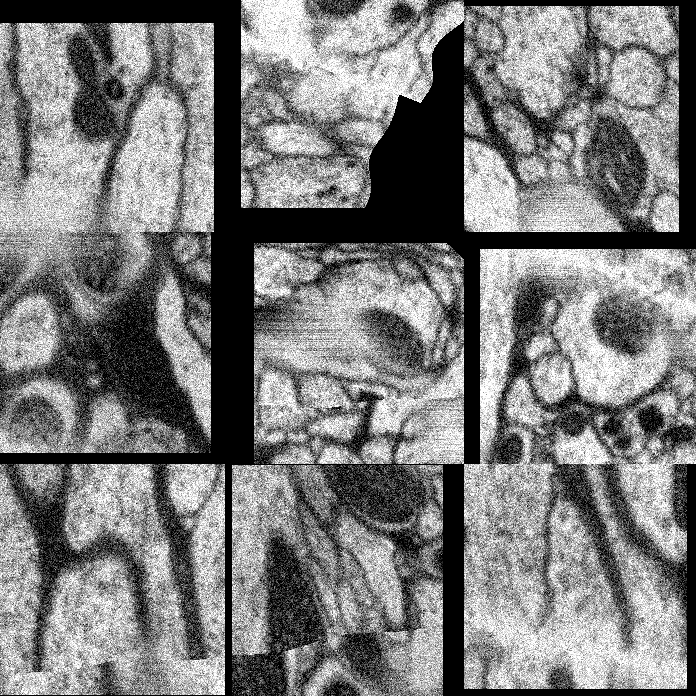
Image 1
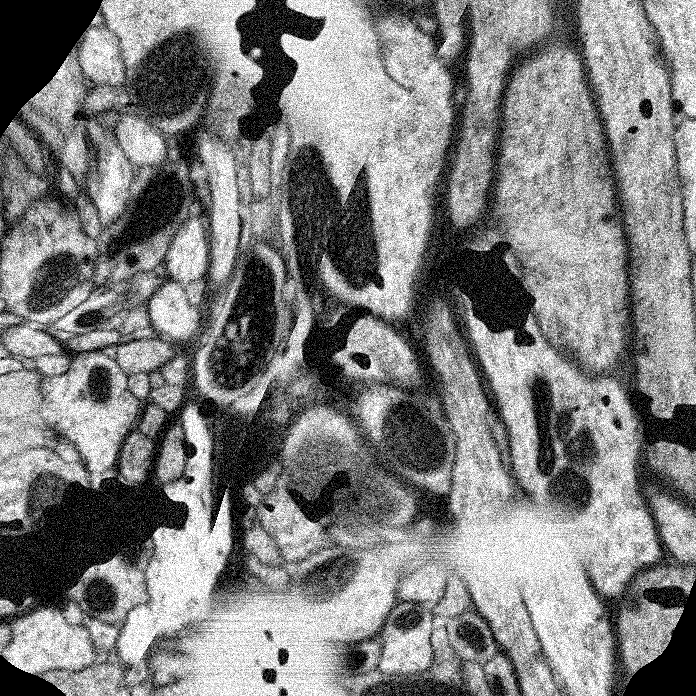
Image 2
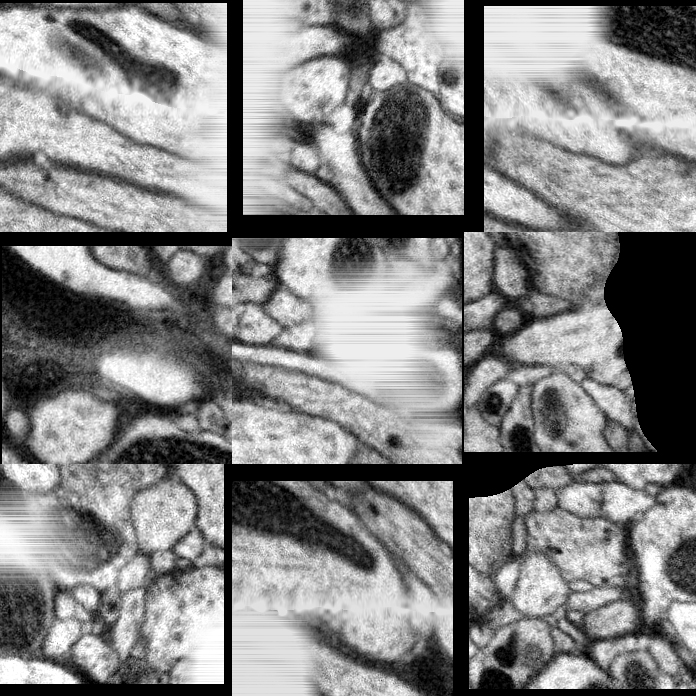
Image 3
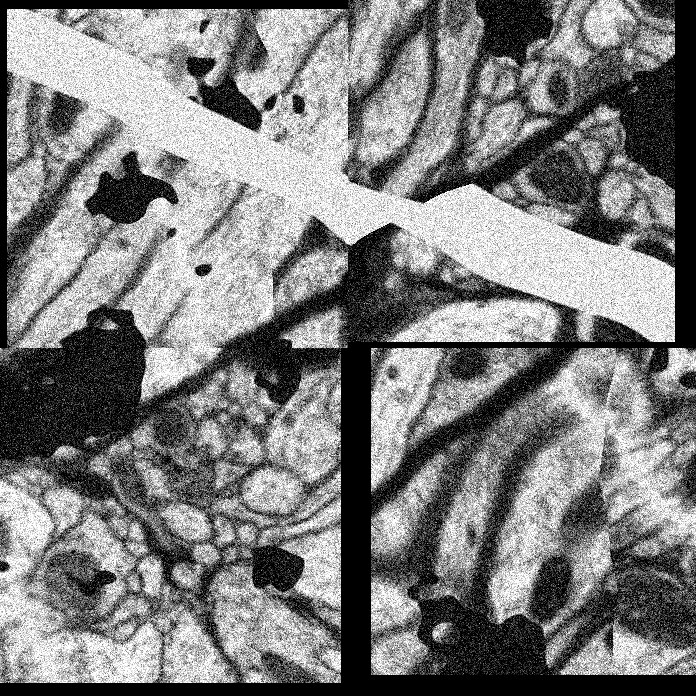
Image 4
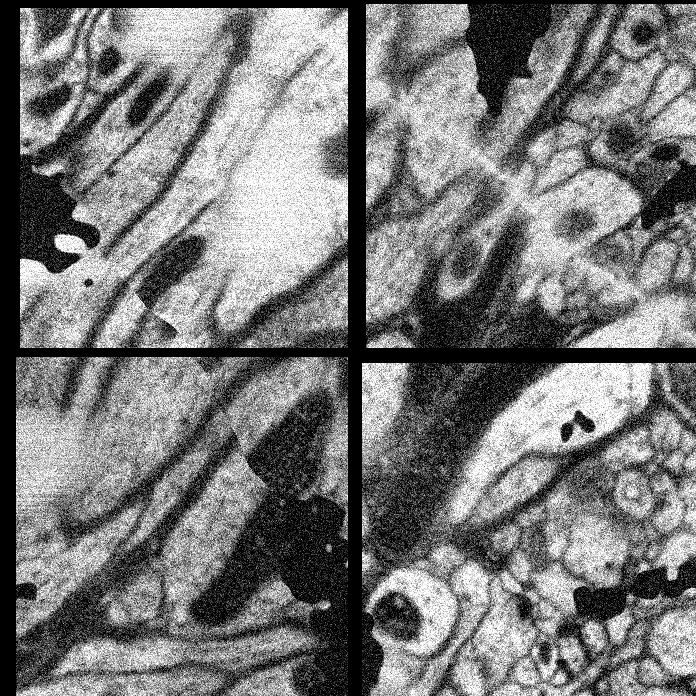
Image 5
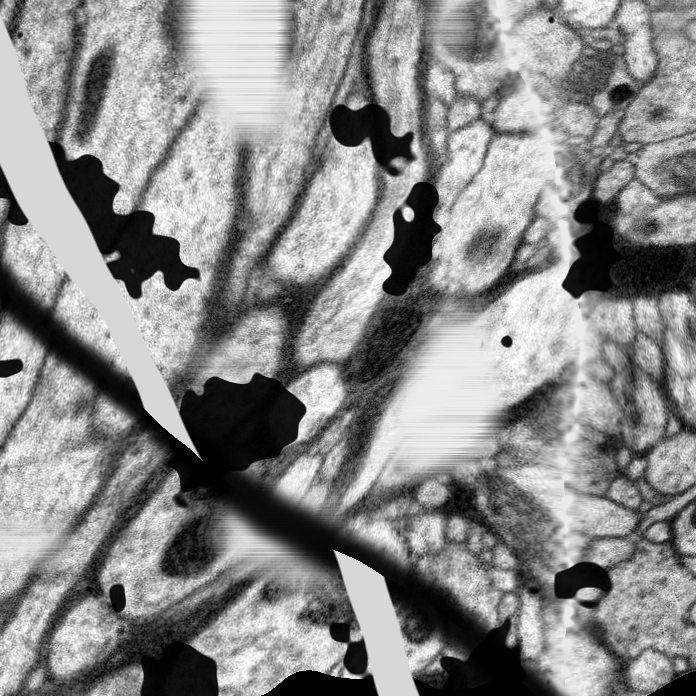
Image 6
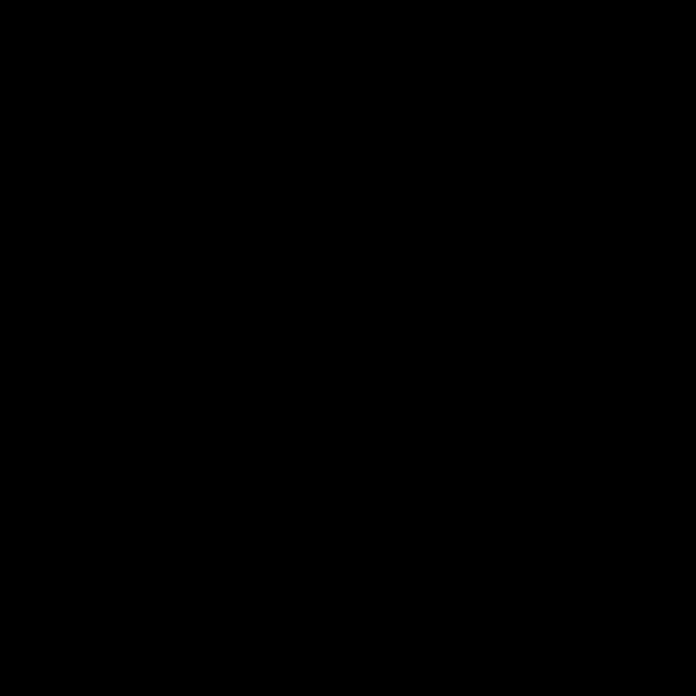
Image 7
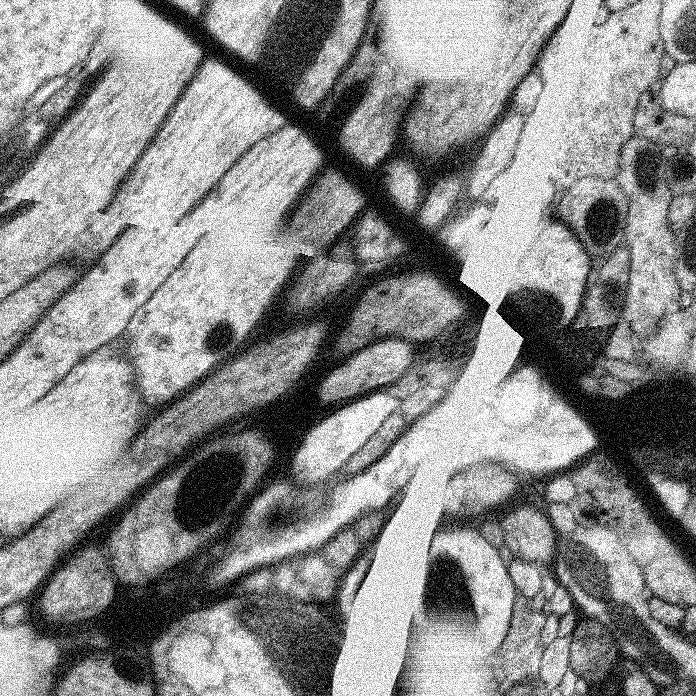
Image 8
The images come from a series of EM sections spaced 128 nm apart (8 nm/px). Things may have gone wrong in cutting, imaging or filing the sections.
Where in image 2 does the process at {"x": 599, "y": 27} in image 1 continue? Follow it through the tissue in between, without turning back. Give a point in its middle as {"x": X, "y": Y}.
{"x": 4, "y": 396}

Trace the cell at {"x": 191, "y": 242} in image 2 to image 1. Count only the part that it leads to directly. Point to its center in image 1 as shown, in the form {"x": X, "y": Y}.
{"x": 438, "y": 605}

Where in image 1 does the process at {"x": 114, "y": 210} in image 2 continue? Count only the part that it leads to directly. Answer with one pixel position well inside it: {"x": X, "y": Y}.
{"x": 276, "y": 270}

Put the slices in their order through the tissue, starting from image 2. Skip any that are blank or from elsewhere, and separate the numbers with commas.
2, 1, 3, 5, 4, 6, 8

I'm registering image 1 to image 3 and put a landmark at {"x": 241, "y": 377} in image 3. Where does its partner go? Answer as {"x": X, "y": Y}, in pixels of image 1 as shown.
{"x": 203, "y": 177}

